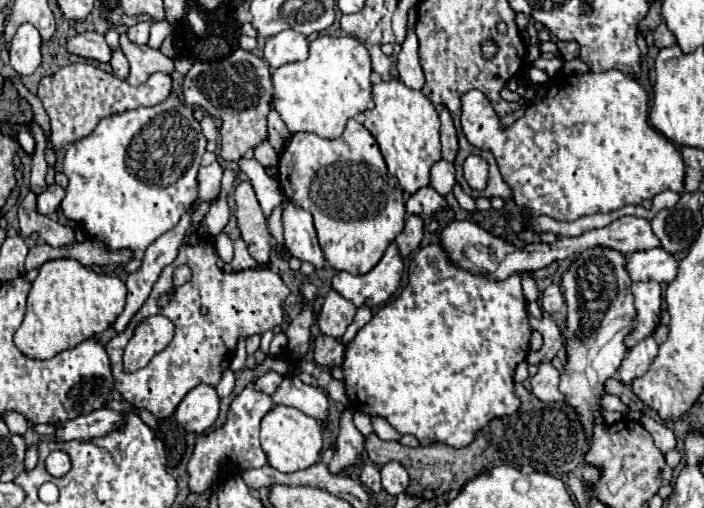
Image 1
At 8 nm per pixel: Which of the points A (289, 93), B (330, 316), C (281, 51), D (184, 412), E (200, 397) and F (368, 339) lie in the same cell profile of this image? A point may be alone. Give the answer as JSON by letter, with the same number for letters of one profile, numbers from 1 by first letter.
{"A":1,"B":2,"C":3,"D":4,"E":4,"F":5}

